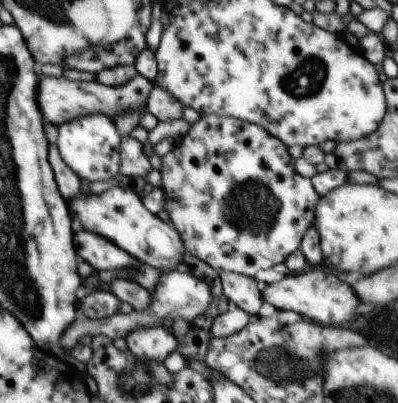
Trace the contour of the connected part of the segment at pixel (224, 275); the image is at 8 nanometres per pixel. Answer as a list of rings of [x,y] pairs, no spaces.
[[[222,272],[219,275],[227,300],[235,302],[250,317],[261,314],[265,305],[260,293],[260,284],[254,278],[230,272]]]

